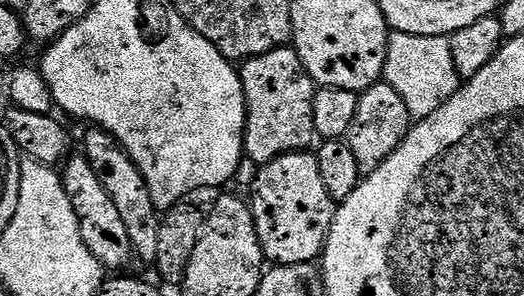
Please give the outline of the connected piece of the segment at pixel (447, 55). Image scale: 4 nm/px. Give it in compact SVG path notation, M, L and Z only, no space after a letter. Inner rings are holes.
M397 31L388 36L388 56L383 82L389 83L406 101L406 109L413 120L430 117L462 86L458 69L454 69L454 53L449 36L426 37Z

